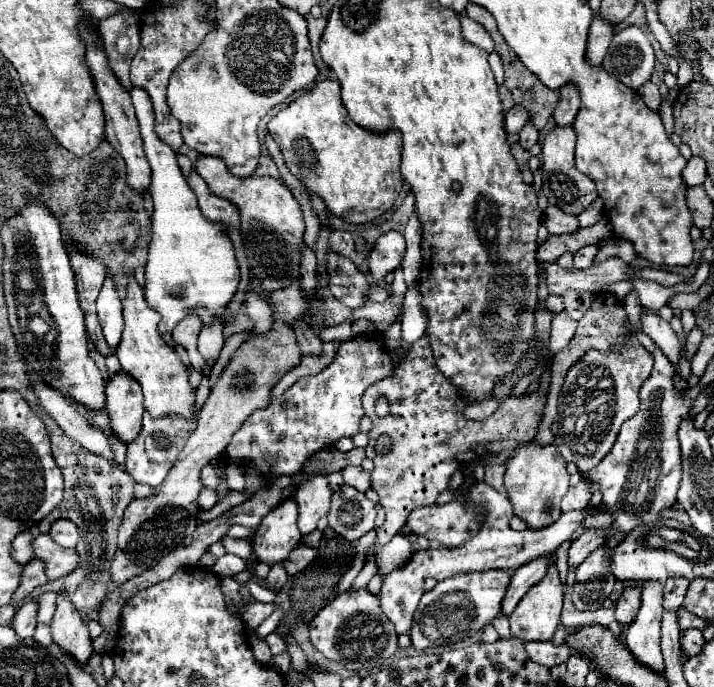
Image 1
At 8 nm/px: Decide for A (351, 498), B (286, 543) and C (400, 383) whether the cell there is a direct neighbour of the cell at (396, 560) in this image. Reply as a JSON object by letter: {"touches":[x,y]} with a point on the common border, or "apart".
{"A":"apart","B":"apart","C":{"touches":[388,542]}}

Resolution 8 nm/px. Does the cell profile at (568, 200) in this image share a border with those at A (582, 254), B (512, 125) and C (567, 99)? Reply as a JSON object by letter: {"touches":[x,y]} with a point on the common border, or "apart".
{"A":"apart","B":"apart","C":{"touches":[563,125]}}

